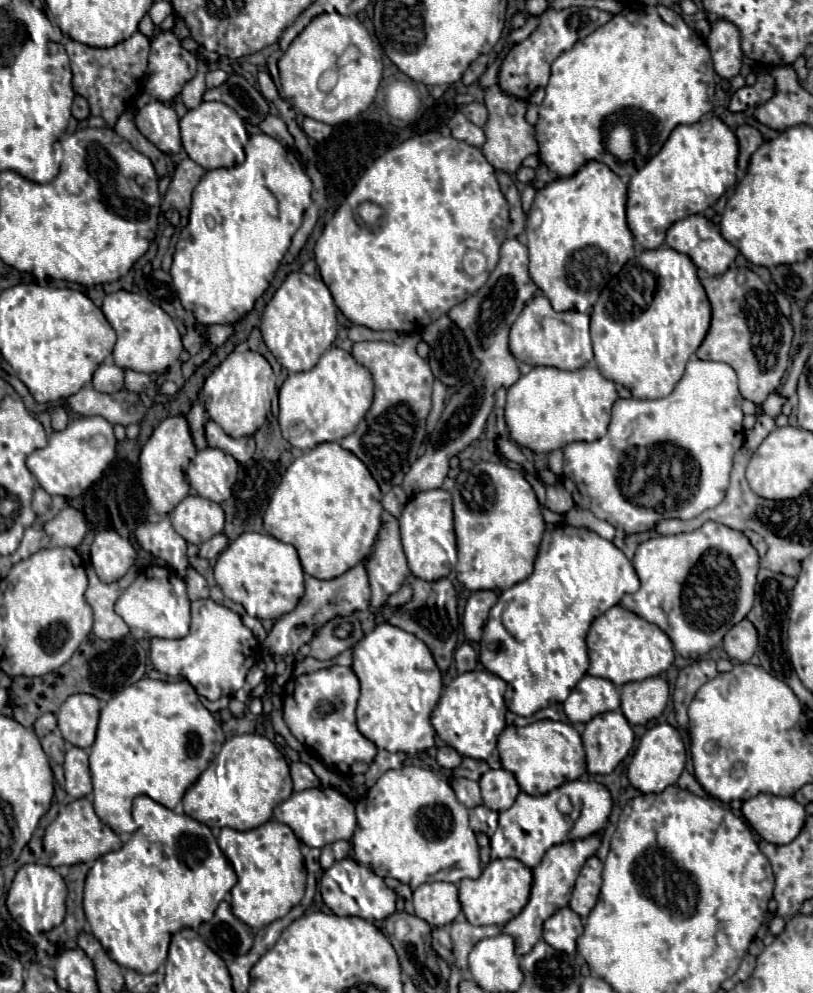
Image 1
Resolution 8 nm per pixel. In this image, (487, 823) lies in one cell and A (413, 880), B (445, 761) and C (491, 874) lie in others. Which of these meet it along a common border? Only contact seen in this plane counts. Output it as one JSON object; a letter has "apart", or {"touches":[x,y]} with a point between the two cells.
{"A":{"touches":[469,823]},"B":"apart","C":"apart"}

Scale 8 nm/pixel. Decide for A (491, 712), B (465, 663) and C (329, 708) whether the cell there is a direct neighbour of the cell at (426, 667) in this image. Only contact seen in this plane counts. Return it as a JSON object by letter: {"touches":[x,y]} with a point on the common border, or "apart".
{"A":{"touches":[434,709]},"B":"apart","C":{"touches":[355,710]}}

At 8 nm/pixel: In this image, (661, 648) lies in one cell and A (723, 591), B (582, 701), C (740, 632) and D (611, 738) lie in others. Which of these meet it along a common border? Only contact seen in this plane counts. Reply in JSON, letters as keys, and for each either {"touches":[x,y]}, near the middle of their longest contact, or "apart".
{"A":{"touches":[654,624]},"B":{"touches":[604,678]},"C":"apart","D":"apart"}

